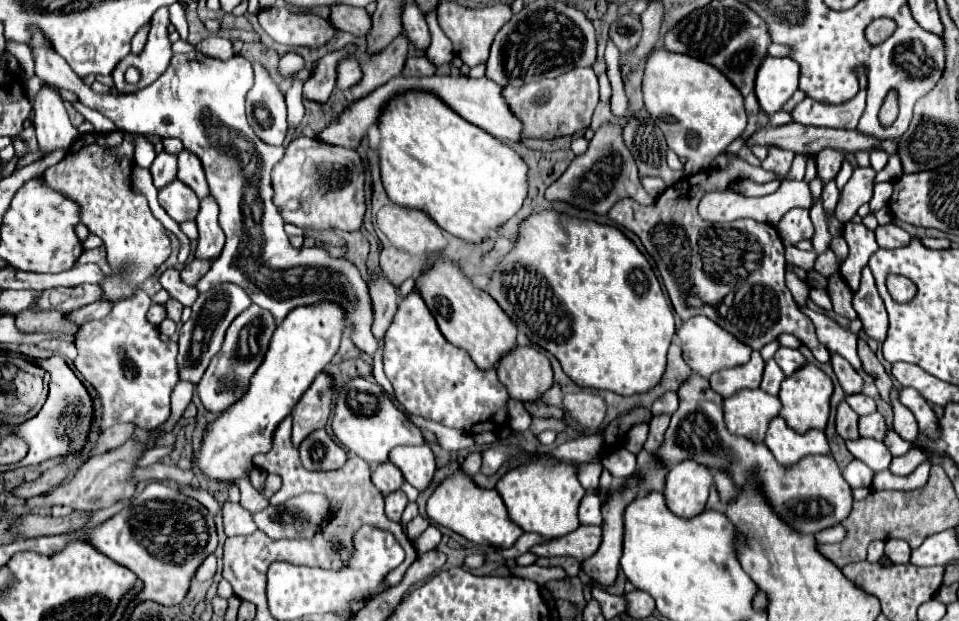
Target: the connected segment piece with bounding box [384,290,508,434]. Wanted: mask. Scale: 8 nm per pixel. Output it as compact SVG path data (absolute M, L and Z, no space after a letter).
M412 290L406 298L402 298L398 312L384 336L384 374L392 382L396 400L412 416L434 420L448 428L464 430L468 434L500 430L508 422L508 412L506 412L508 392L496 378L496 368L480 370L464 350L448 344L442 332L438 330L438 324L432 312L428 312L428 306L424 304L424 298L420 296L418 290Z

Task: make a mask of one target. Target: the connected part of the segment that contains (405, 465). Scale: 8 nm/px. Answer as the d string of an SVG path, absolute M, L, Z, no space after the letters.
M398 446L390 452L390 462L402 470L406 482L410 482L418 492L432 486L436 460L430 446Z

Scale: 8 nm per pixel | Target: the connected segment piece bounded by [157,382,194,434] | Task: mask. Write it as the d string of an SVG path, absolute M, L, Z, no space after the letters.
M178 382L178 384L176 384L176 388L174 388L174 392L171 394L170 418L157 428L157 430L160 430L162 434L172 431L180 420L184 410L186 410L186 406L190 404L192 390L194 390L194 386L192 386L190 382Z

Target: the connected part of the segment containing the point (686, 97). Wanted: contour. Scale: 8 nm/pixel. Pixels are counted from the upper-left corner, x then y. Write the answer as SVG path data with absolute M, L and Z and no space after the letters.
M654 50L644 70L644 104L656 118L668 148L686 158L686 174L706 170L746 128L740 90L716 68L686 54Z

